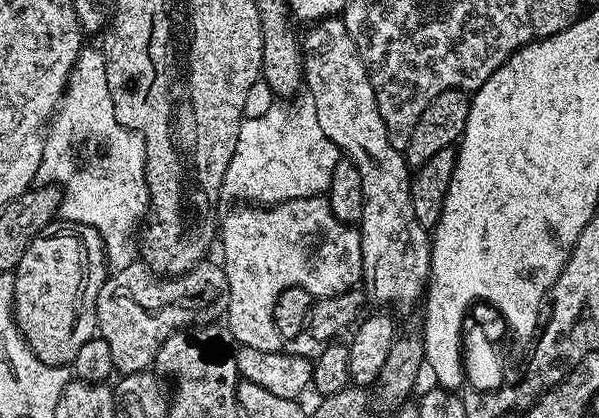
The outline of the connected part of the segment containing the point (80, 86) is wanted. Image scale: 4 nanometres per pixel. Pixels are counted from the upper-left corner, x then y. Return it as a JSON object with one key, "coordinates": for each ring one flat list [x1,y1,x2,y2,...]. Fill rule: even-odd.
{"coordinates":[[82,48,69,72,69,83,57,112,53,114,45,133,45,146,39,163,37,181,57,186,61,190,60,216,67,221,95,227,105,244,105,264,110,270,121,273,134,260,138,260,139,245,134,240,143,218,149,212,149,188,145,178,145,141,115,119,111,91,107,91,105,54,99,48]]}

